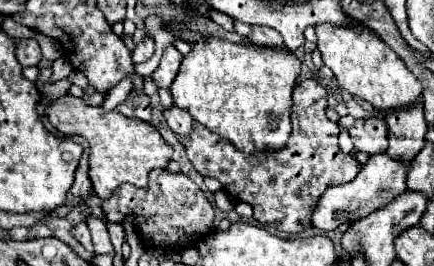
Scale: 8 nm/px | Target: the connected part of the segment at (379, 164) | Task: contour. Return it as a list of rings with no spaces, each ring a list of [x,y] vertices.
[[[385,153],[371,155],[371,159],[363,165],[361,173],[353,181],[345,185],[329,187],[329,191],[321,195],[321,199],[317,201],[311,213],[311,225],[321,231],[329,231],[329,229],[337,229],[341,223],[361,219],[369,215],[369,211],[383,207],[385,203],[389,203],[389,199],[403,193],[407,189],[405,179],[407,179],[407,167],[401,167],[401,163],[393,163],[393,159],[389,159],[389,155]]]

